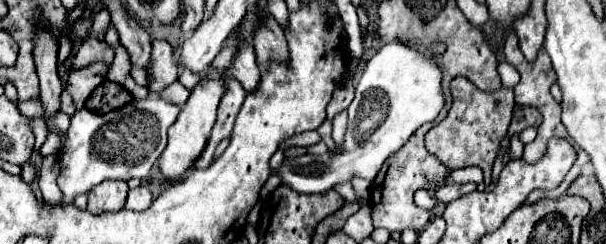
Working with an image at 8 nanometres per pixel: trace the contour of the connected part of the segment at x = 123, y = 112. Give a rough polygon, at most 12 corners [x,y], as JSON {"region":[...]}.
{"region":[[153,96],[75,112],[59,154],[67,206],[147,180],[179,106]]}

